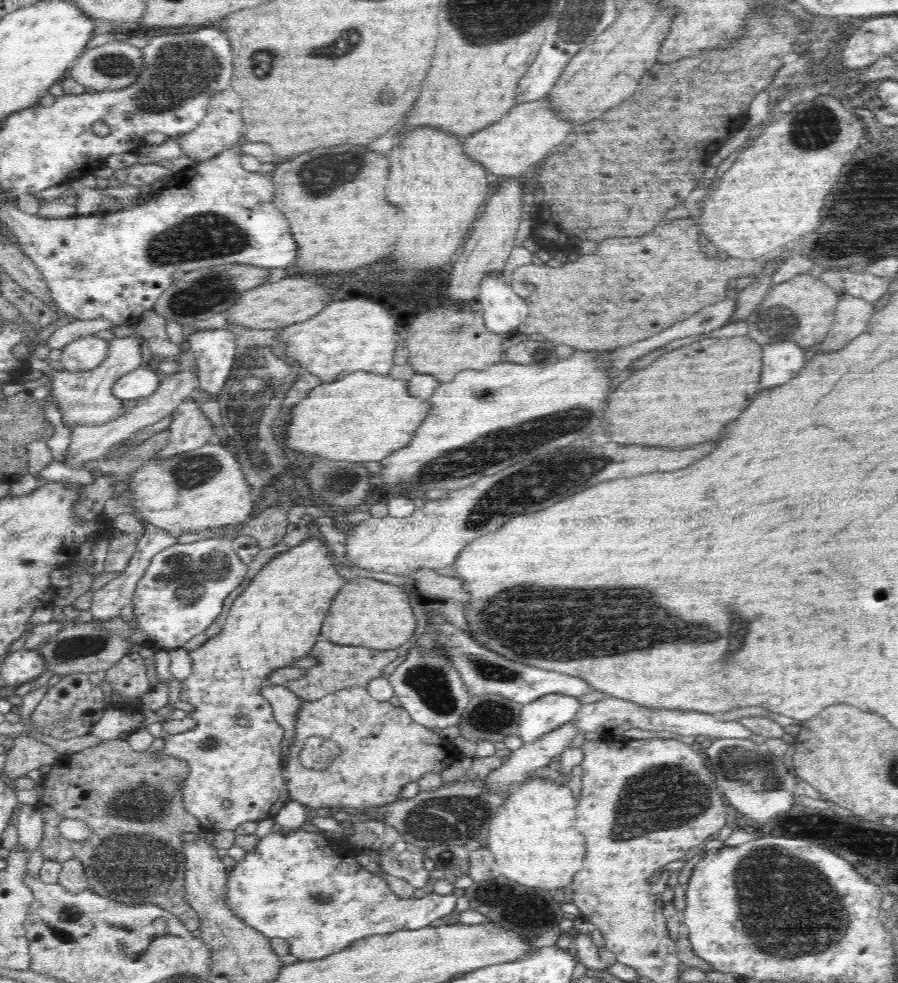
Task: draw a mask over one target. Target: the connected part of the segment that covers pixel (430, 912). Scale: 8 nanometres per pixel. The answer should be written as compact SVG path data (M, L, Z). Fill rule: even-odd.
M289 801L277 814L276 831L272 831L256 844L251 852L237 862L228 876L228 893L224 903L250 927L274 938L284 938L290 946L290 954L300 961L311 961L330 956L348 948L357 940L391 932L427 927L438 918L455 912L456 896L426 894L424 898L398 898L382 878L364 869L355 858L355 851L345 840L332 840L320 830L309 828L309 816L305 806Z

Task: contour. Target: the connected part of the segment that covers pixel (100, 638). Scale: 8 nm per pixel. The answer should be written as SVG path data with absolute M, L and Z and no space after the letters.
M95 619L95 621L79 624L76 622L74 625L64 627L59 633L51 636L39 651L45 660L45 670L50 670L56 676L66 676L72 672L86 675L100 671L105 672L128 655L130 648L145 660L158 651L147 644L132 643L128 637L124 638L110 633L108 629L104 629L100 625L98 619Z

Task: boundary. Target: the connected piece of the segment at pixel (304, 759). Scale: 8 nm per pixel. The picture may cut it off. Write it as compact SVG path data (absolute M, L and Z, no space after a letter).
M318 736L308 738L299 753L301 764L310 770L324 770L340 756L336 742Z

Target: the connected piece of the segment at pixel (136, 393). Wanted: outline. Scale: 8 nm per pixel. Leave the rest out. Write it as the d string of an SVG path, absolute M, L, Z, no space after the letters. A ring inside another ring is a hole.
M145 365L127 372L114 384L112 393L116 399L138 400L151 396L161 381L161 373Z

